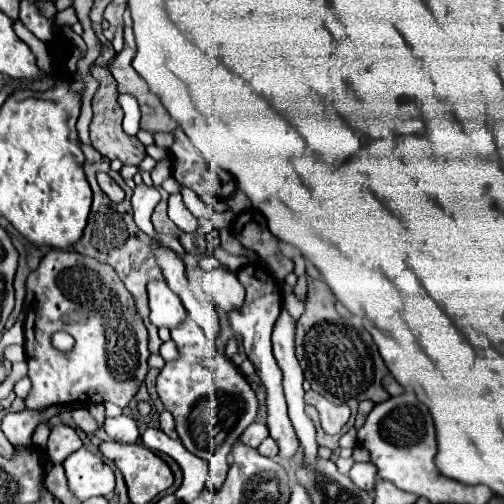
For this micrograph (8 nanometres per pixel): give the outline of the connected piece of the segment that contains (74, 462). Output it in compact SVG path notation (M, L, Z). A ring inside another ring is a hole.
M80 448L78 452L70 454L64 460L66 478L70 484L70 490L78 500L86 500L92 496L106 496L114 490L114 472L110 466L104 464L104 460L86 448Z

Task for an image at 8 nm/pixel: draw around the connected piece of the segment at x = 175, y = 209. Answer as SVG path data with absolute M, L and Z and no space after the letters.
M172 194L168 198L168 216L184 232L196 232L198 228L198 218L192 216L192 212L184 206L182 194Z

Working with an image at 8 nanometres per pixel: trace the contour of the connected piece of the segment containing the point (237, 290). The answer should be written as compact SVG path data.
M222 266L214 268L214 270L206 270L202 274L200 282L202 282L206 296L216 306L220 306L224 312L230 312L230 310L242 306L244 288L242 288L242 284L234 272L226 270Z

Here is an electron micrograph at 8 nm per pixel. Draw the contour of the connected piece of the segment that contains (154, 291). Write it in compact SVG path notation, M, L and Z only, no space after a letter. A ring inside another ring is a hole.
M152 280L148 286L150 296L150 320L154 326L166 326L174 328L186 318L186 310L180 302L180 298L168 288L166 280Z

